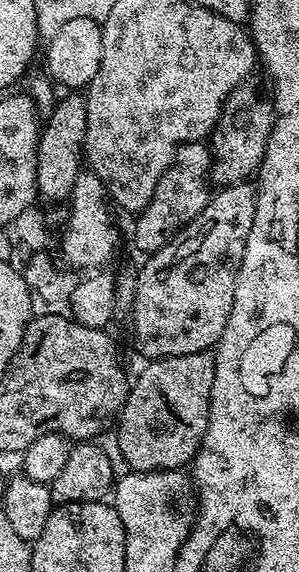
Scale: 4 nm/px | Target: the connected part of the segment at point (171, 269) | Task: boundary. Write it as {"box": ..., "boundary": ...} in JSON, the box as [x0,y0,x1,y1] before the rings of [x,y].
{"box":[133,181,257,359],"boundary":[[[248,181],[222,186],[195,220],[178,230],[164,248],[144,259],[145,267],[138,272],[137,287],[133,290],[133,338],[142,359],[200,354],[216,347],[231,316],[237,273],[251,232],[256,203],[257,195]]]}

